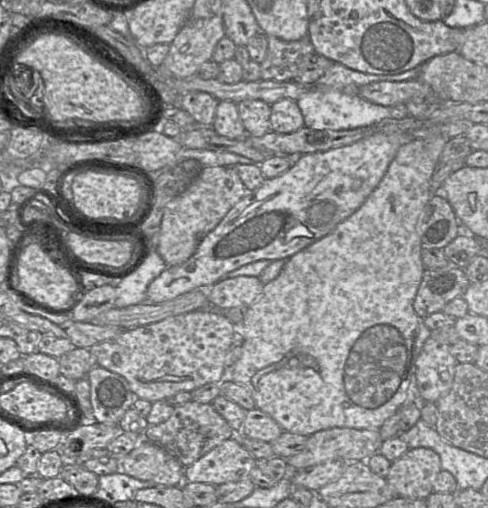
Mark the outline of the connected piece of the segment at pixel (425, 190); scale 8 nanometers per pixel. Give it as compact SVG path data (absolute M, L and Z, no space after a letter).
M434 136L416 138L401 145L383 178L364 203L330 233L288 258L280 274L264 286L261 296L245 310L244 319L238 328L244 336L242 354L228 371L227 378L246 387L255 401L256 408L272 417L283 431L311 436L318 431L331 428L379 430L388 418L406 404L409 383L415 379L416 359L432 333L425 326L424 319L413 309L413 301L425 269L421 260L418 220L432 195L430 180L439 165L439 157L446 141L442 136Z

